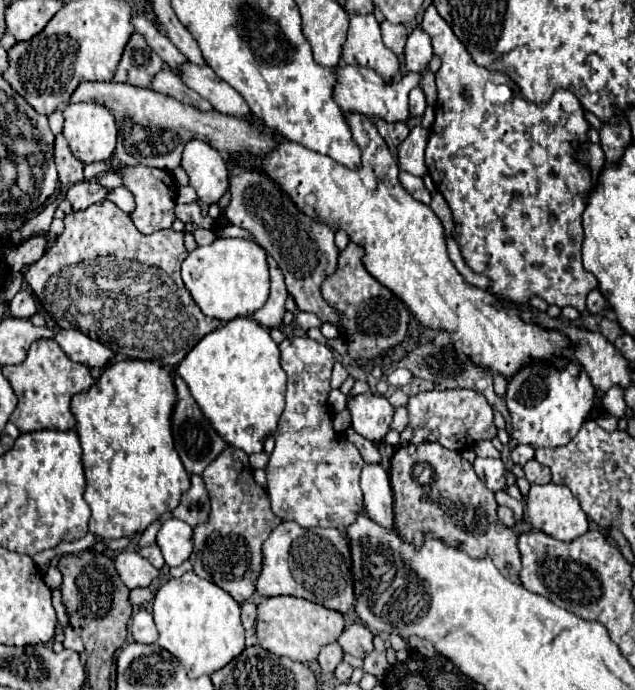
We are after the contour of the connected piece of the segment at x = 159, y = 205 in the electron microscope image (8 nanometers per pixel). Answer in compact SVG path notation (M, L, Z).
M121 166L117 172L123 180L123 186L133 194L135 198L135 210L129 214L131 222L137 226L141 234L153 234L163 228L171 228L175 214L175 180L173 174L161 168L151 168L151 166Z

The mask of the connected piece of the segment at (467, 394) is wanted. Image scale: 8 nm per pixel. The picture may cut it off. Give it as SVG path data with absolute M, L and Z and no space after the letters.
M429 390L419 392L409 398L409 426L413 428L410 443L439 442L449 450L465 450L467 446L491 440L497 436L497 428L493 424L493 408L487 398L475 390Z

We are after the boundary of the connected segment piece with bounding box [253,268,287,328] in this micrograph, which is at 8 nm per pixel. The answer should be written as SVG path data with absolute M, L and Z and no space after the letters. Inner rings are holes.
M271 268L271 292L265 306L261 306L253 318L265 326L265 328L277 328L283 322L285 316L285 300L287 300L287 288L283 282L283 274L279 268Z

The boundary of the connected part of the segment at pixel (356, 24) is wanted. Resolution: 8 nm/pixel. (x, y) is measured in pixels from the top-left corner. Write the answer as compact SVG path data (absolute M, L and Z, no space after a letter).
M355 14L349 20L349 32L343 44L341 60L351 66L371 68L381 74L385 82L391 82L391 78L399 72L399 60L389 48L385 48L379 22L373 14Z

